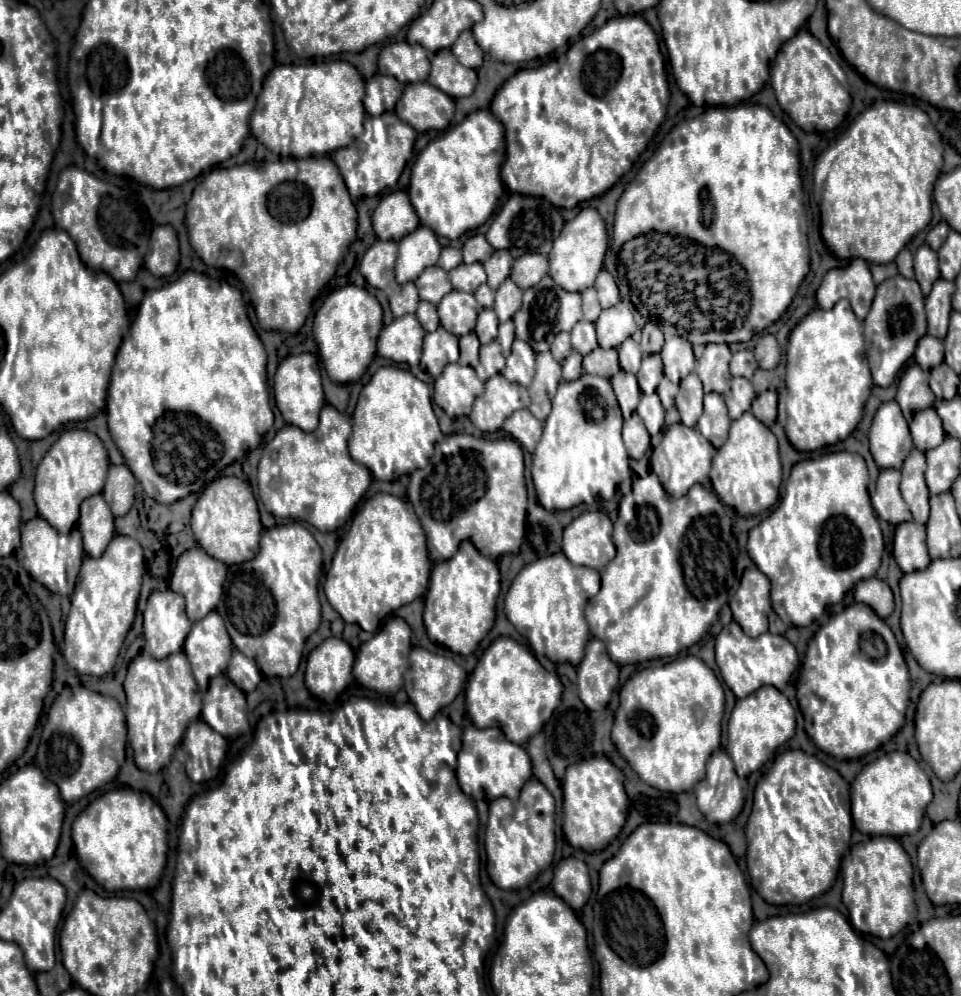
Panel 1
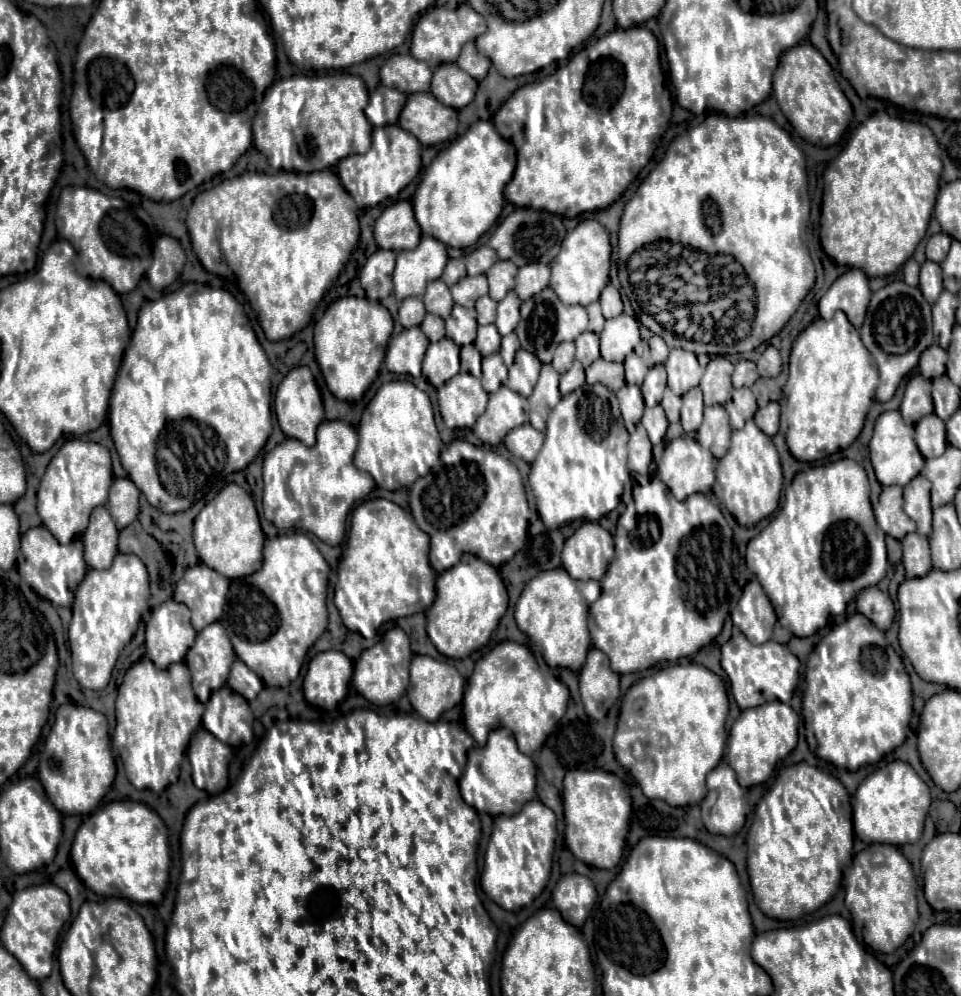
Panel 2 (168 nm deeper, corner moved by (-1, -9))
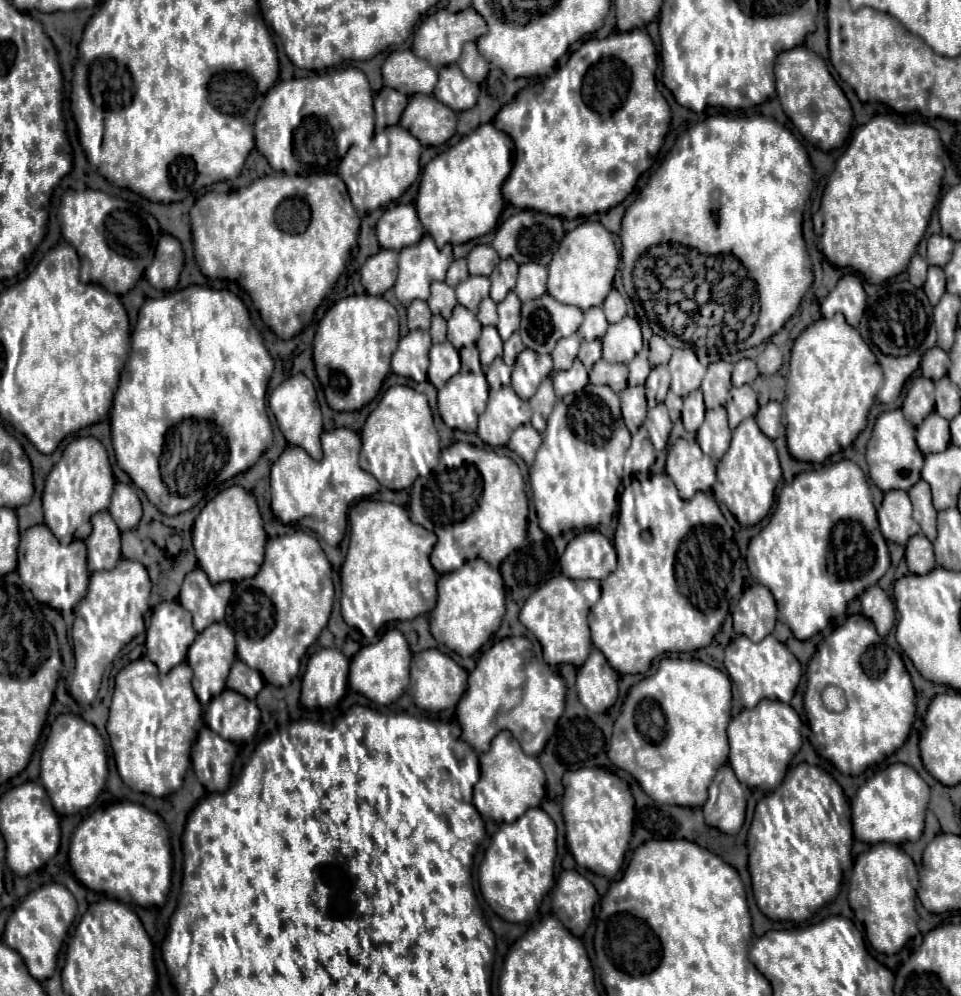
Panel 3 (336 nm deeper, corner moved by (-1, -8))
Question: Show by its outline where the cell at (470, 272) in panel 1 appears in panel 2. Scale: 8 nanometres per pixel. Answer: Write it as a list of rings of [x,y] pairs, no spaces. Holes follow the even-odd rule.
[[[467,275],[451,287],[451,295],[453,295],[453,301],[457,305],[471,309],[471,307],[475,307],[475,301],[479,297],[487,295],[487,277],[485,275],[481,275],[481,277]]]

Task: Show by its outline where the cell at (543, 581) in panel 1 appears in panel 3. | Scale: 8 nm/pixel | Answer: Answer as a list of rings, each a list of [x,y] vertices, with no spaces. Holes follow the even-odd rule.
[[[563,574],[555,576],[553,580],[545,582],[537,592],[533,592],[521,612],[519,620],[525,624],[535,638],[543,646],[543,658],[547,664],[573,664],[579,668],[591,650],[591,636],[589,636],[589,624],[587,614],[592,606],[596,604],[601,595],[600,583],[593,579],[571,580]]]

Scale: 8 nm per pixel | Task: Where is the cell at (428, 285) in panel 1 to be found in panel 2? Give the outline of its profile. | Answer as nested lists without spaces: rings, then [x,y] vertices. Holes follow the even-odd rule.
[[[441,279],[429,281],[427,291],[423,295],[423,303],[425,303],[427,313],[439,315],[443,319],[447,319],[451,309],[453,309],[453,297],[449,293],[449,287]]]

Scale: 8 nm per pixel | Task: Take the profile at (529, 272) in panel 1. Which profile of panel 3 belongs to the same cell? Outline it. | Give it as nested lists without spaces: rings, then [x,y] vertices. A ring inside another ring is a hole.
[[[521,264],[515,292],[521,302],[533,300],[547,290],[547,266],[543,264]]]

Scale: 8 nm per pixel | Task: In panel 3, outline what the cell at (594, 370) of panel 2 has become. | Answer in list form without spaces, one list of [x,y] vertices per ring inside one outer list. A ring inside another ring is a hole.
[[[599,360],[589,370],[591,384],[607,384],[613,392],[621,392],[627,386],[627,366],[625,364],[609,364],[607,360]]]

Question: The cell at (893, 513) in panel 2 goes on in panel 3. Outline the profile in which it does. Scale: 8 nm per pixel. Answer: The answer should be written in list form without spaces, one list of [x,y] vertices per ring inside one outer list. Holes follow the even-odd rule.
[[[905,490],[885,492],[883,504],[877,510],[881,532],[895,544],[905,544],[909,536],[919,534],[919,524],[911,518],[911,500]]]

